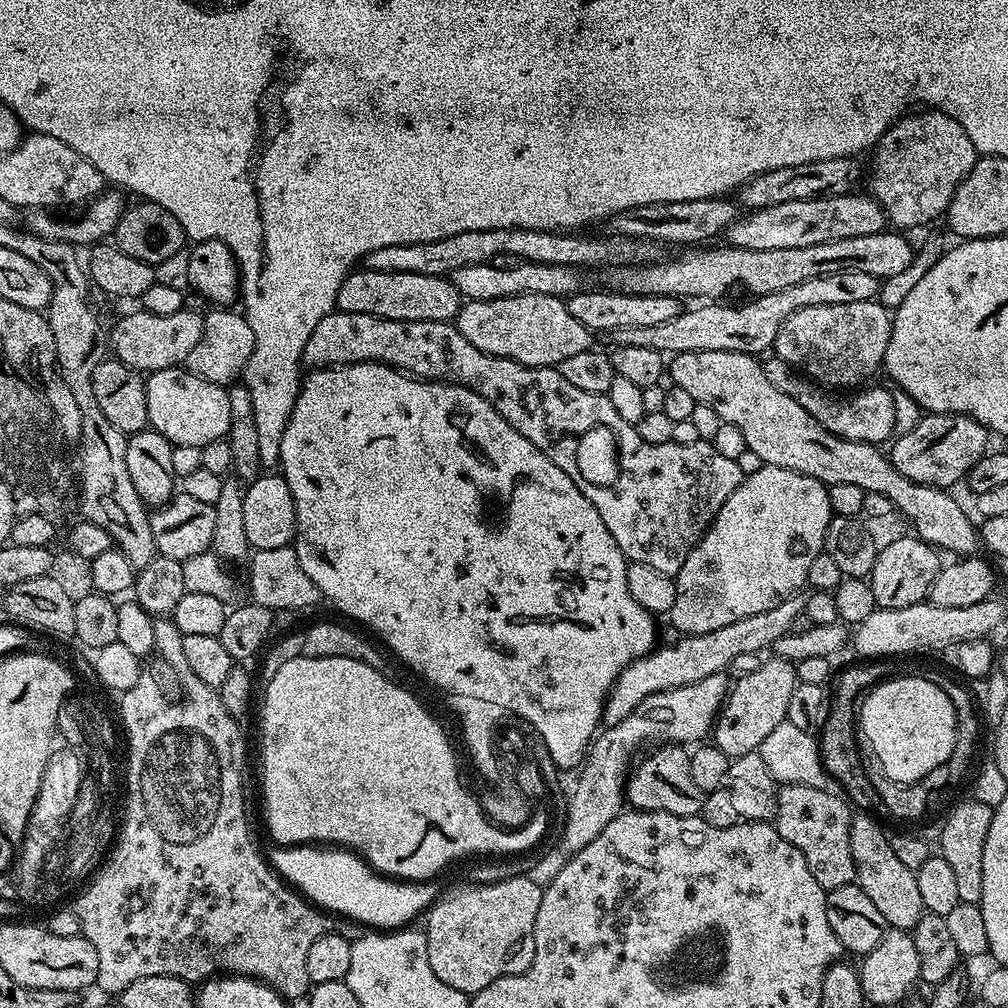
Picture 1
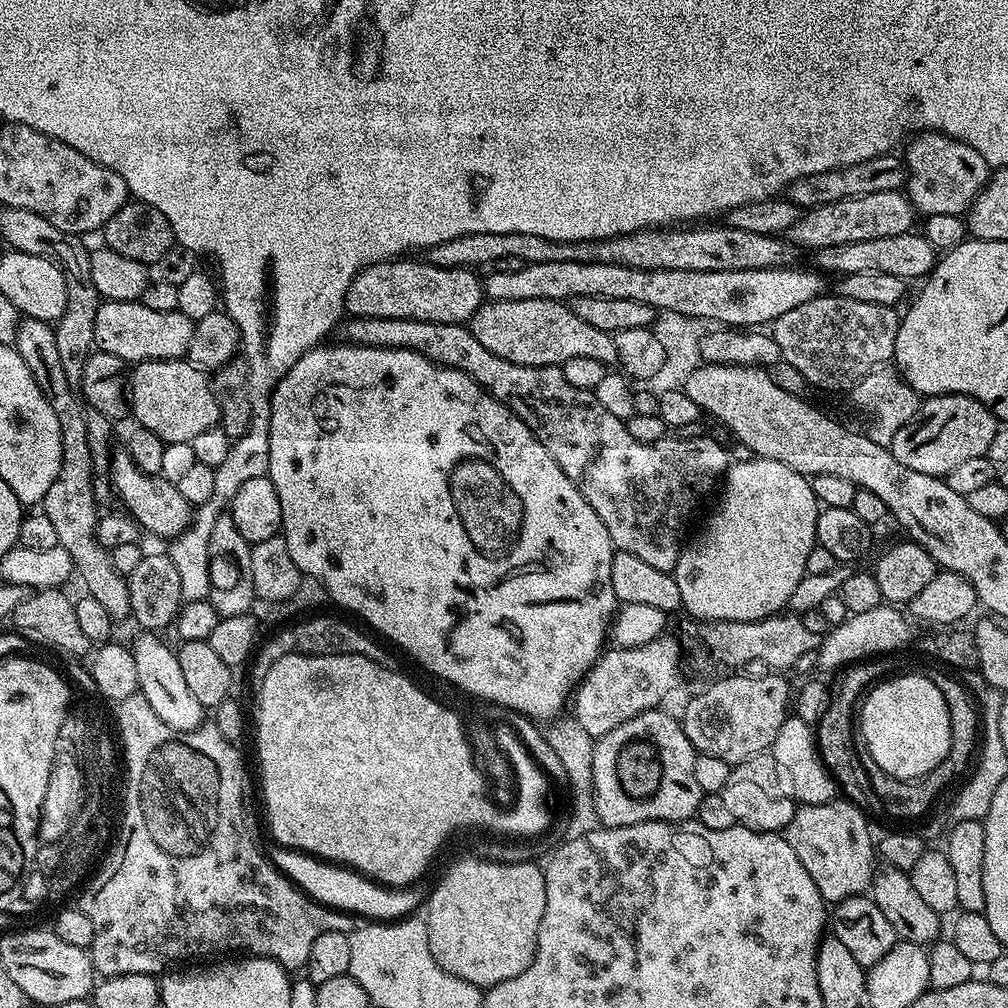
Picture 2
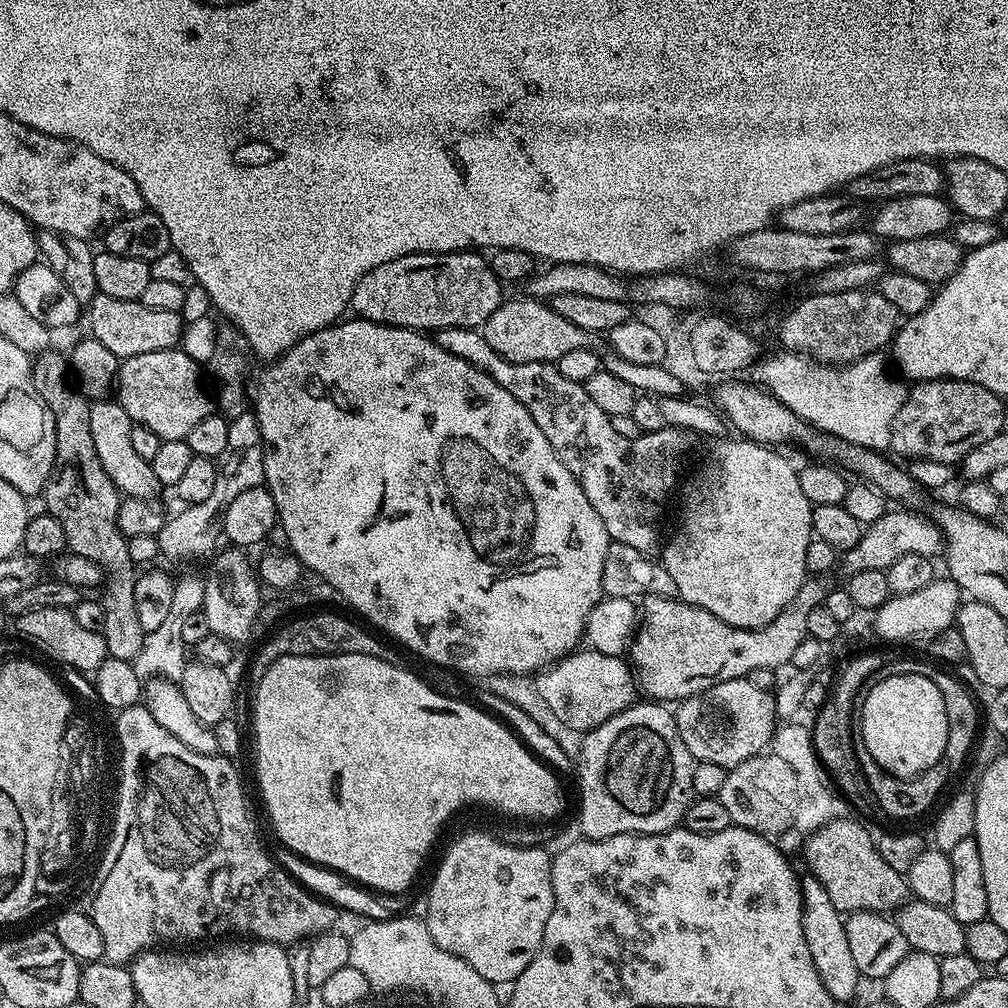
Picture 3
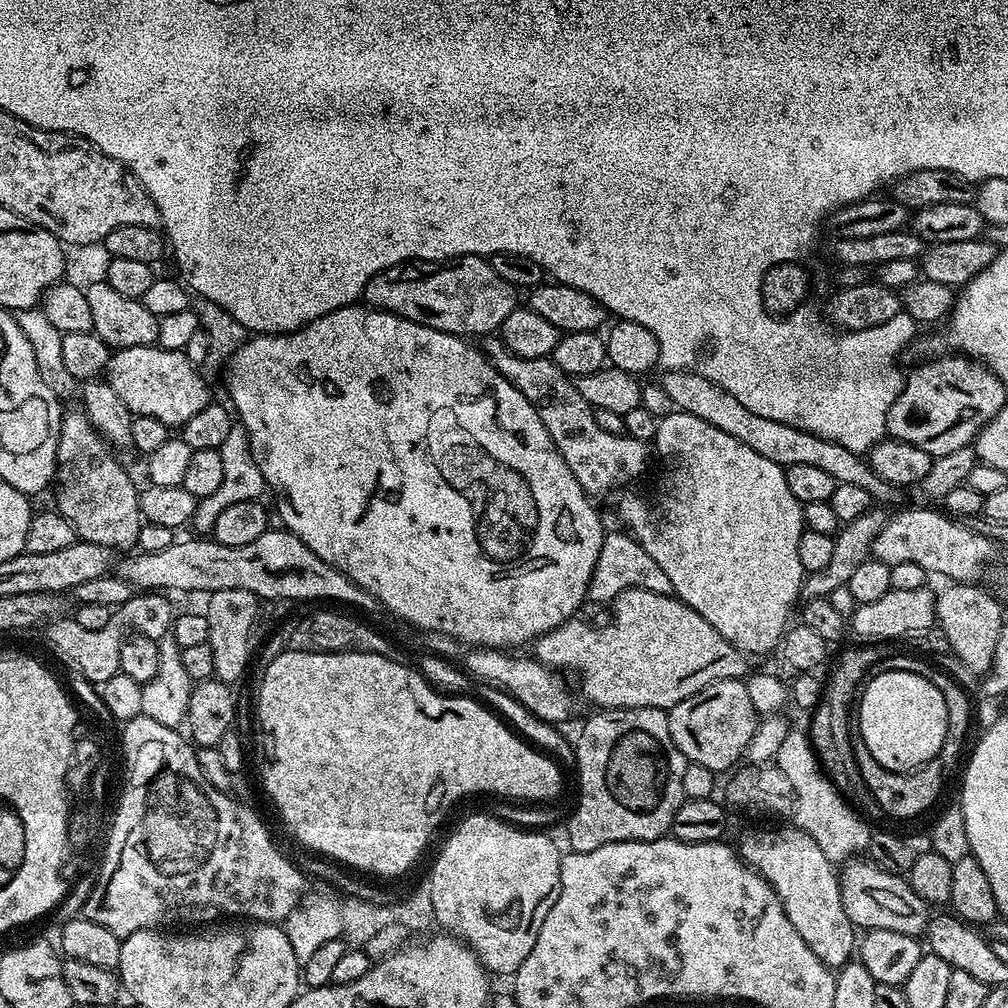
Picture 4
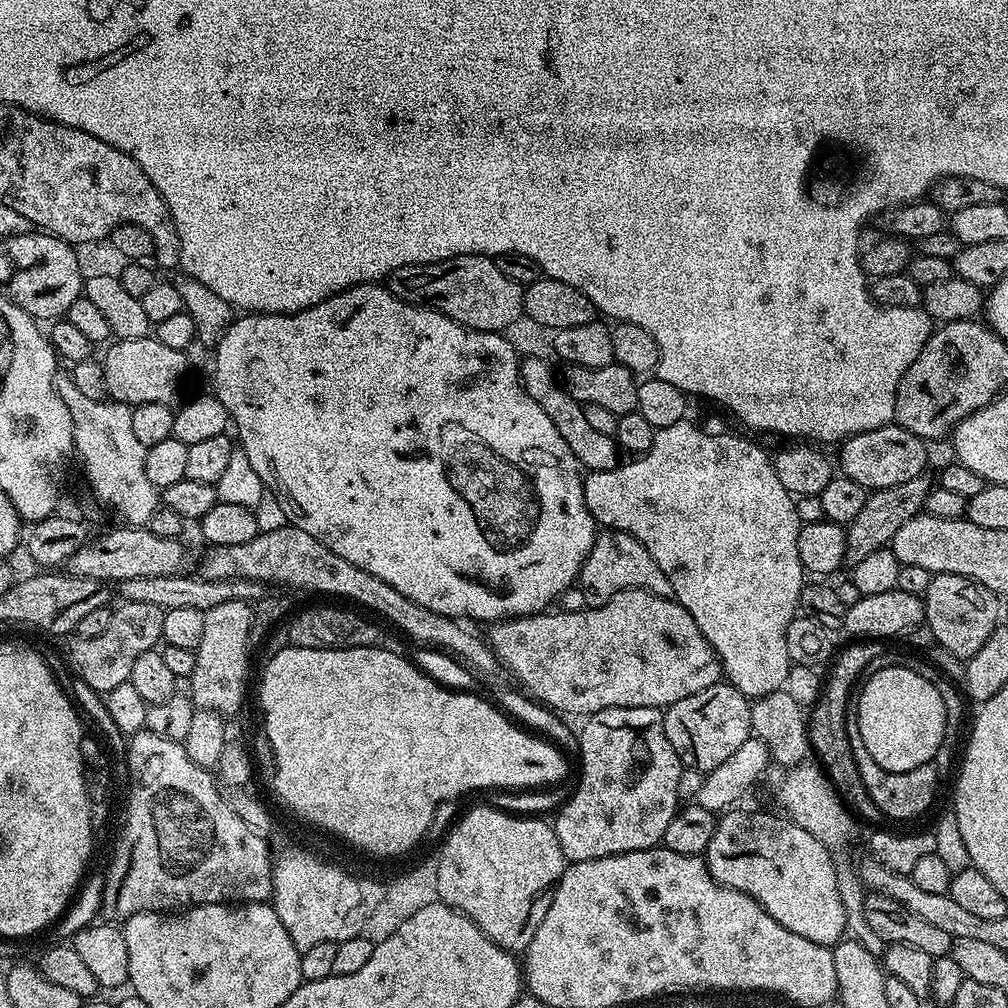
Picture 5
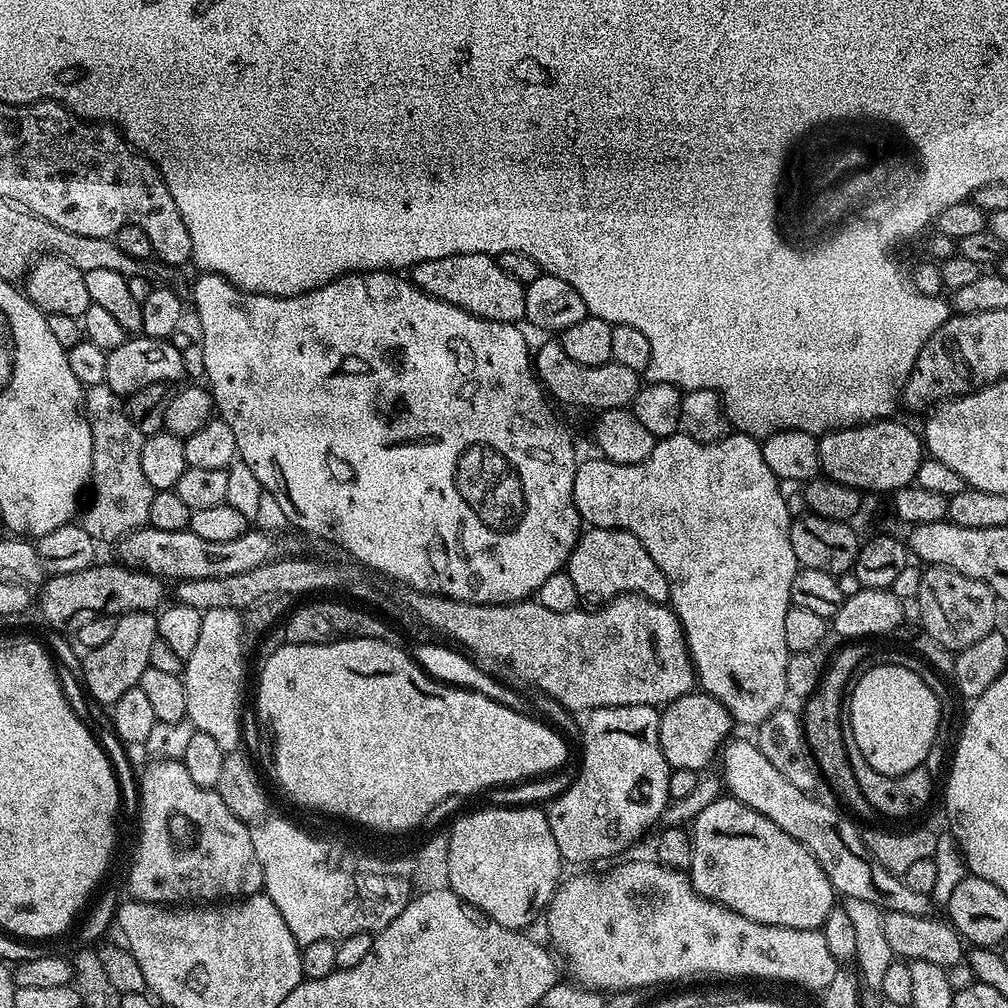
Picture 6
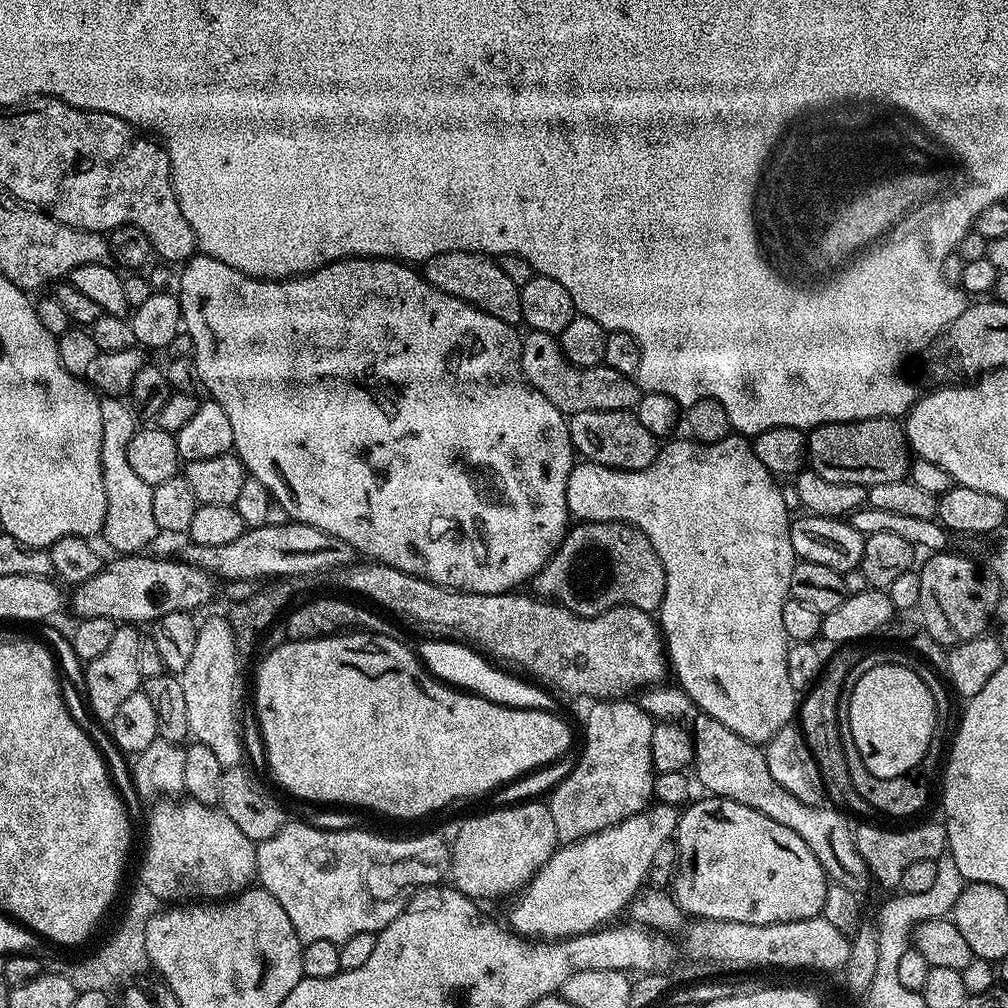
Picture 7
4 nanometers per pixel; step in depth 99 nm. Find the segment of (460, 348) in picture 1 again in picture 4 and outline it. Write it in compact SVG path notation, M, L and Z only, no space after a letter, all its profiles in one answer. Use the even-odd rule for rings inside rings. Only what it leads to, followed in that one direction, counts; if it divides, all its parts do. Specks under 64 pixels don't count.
M496 334L483 337L482 351L492 361L495 368L538 410L550 438L556 443L556 449L563 454L566 466L570 466L570 474L578 478L578 482L584 487L589 497L597 498L596 496L604 496L607 492L614 491L615 488L623 489L628 486L623 486L623 484L638 479L647 470L648 452L650 456L649 445L643 440L635 440L626 434L615 436L602 430L602 427L598 426L598 422L595 421L592 405L586 402L586 398L582 398L582 394L578 394L573 377L565 374L549 357L522 358L510 351Z

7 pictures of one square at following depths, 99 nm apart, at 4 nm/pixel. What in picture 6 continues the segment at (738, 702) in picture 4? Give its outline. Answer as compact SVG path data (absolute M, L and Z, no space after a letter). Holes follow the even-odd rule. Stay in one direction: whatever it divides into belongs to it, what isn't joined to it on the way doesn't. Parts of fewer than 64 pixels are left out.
M703 690L687 692L682 698L663 705L660 712L660 745L669 768L685 768L700 772L712 759L721 755L726 741L733 735L731 714Z

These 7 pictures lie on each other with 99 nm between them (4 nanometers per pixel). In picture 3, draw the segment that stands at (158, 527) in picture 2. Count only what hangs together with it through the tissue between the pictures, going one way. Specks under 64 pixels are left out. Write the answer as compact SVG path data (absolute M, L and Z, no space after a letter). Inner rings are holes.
M105 398L90 403L90 435L94 438L94 450L98 450L98 459L102 461L102 470L110 474L110 480L124 496L133 496L143 500L156 500L162 485L152 469L152 461L142 458L130 442L130 430L133 422L130 414L122 410L115 399Z

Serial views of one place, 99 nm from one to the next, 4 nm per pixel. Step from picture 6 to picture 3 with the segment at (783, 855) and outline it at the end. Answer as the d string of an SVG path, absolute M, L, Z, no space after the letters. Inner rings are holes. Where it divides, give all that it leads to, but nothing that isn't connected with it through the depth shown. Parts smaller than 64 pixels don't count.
M811 878L805 879L802 884L804 894L804 933L806 934L806 946L810 946L810 958L814 958L814 970L818 970L818 978L822 978L822 986L838 1002L848 1000L862 985L862 977L854 957L850 951L850 945L846 939L846 926L844 916L830 902L830 894L822 890L818 881Z

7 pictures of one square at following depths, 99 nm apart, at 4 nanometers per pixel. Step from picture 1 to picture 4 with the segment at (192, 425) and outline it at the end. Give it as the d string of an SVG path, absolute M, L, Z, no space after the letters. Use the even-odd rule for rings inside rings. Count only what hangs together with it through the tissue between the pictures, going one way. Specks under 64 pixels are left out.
M147 344L146 346L115 349L108 358L106 379L114 390L114 394L118 394L118 398L122 398L122 402L126 402L126 406L133 416L158 418L158 422L168 425L169 429L176 430L186 422L190 422L190 418L194 418L194 414L198 414L198 410L202 410L210 403L208 384L200 377L201 369L197 365L191 364L183 351L171 352L168 348L160 347Z

